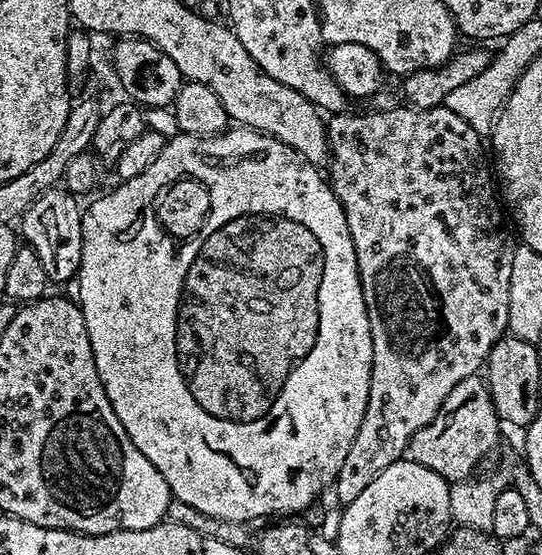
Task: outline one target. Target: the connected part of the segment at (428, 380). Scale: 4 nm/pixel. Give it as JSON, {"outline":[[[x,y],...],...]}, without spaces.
{"outline":[[[443,104],[433,109],[403,108],[384,109],[381,113],[341,111],[329,116],[326,121],[330,146],[326,180],[331,185],[338,203],[342,203],[346,223],[350,227],[350,239],[354,239],[354,255],[358,259],[360,286],[370,319],[372,336],[372,382],[366,403],[366,415],[362,415],[362,427],[358,427],[356,442],[350,447],[350,452],[346,455],[346,463],[342,463],[334,482],[336,497],[340,500],[341,506],[354,503],[354,499],[358,499],[358,495],[362,495],[362,491],[366,491],[366,487],[370,487],[370,483],[374,483],[374,479],[378,479],[378,475],[386,471],[386,467],[390,467],[407,454],[410,439],[419,429],[426,427],[426,423],[430,423],[434,415],[438,415],[442,403],[446,403],[446,395],[450,395],[450,391],[454,391],[454,387],[458,387],[462,379],[477,376],[483,370],[484,362],[487,361],[494,343],[498,343],[498,339],[508,333],[510,271],[514,264],[517,242],[514,240],[513,230],[511,228],[508,230],[504,226],[506,213],[498,196],[498,185],[494,180],[494,169],[490,164],[485,142],[484,145],[480,142],[483,141],[482,135],[474,131],[470,123],[458,119],[454,111],[445,109]]]}

